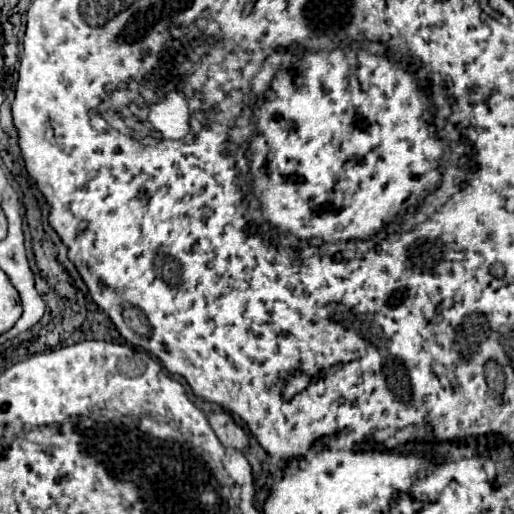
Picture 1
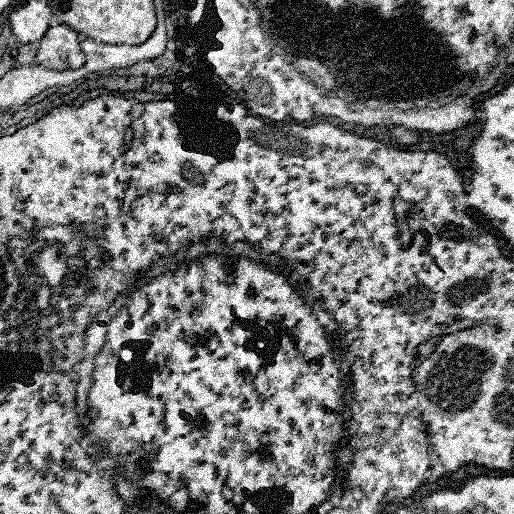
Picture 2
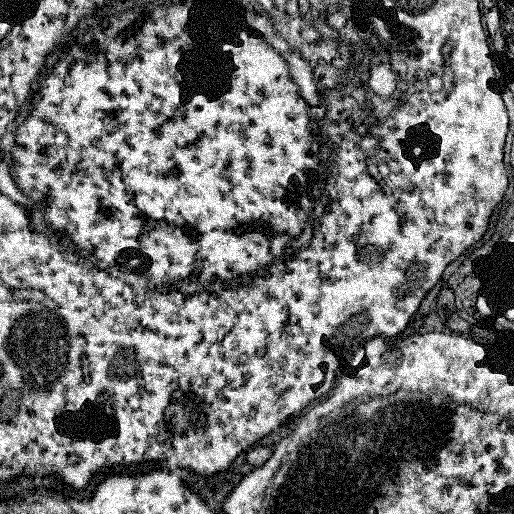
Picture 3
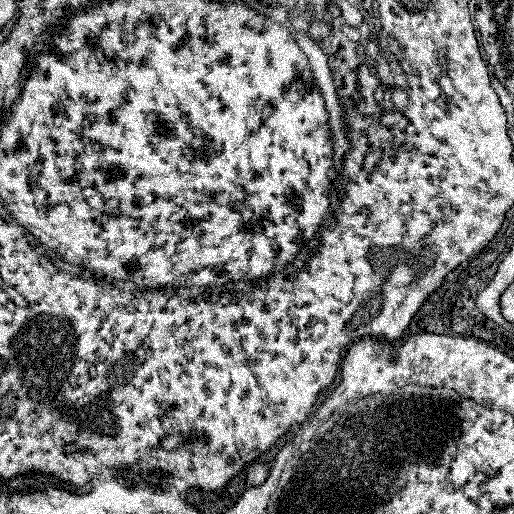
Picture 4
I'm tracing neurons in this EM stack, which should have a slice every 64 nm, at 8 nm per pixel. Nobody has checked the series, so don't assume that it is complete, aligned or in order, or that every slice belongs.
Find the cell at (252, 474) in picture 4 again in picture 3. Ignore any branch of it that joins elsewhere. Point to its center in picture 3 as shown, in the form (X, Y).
(257, 457)

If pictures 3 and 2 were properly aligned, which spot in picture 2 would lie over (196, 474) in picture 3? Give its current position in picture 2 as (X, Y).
(467, 175)

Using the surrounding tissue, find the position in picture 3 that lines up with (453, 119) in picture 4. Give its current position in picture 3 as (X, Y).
(453, 114)

